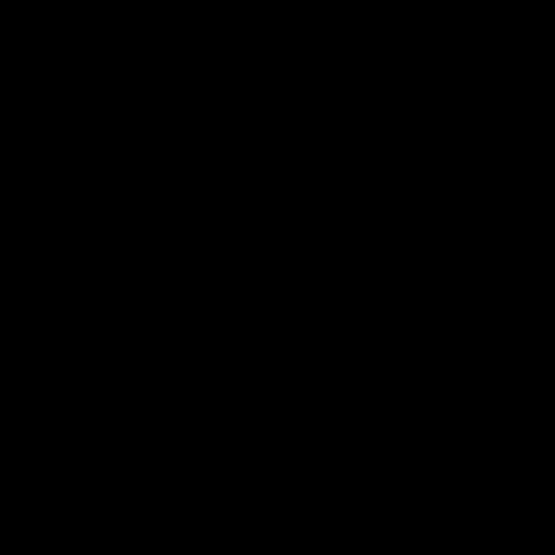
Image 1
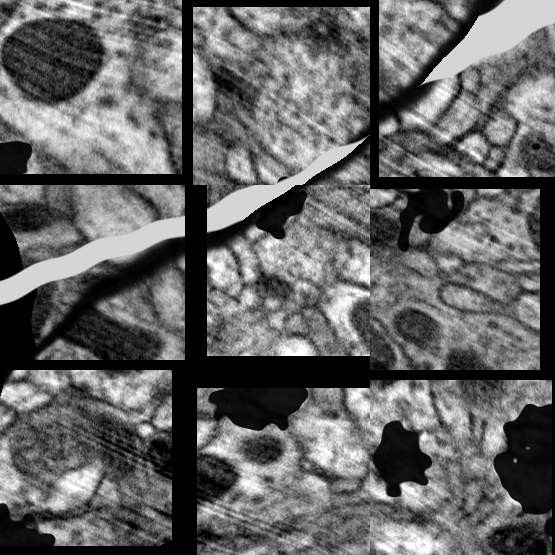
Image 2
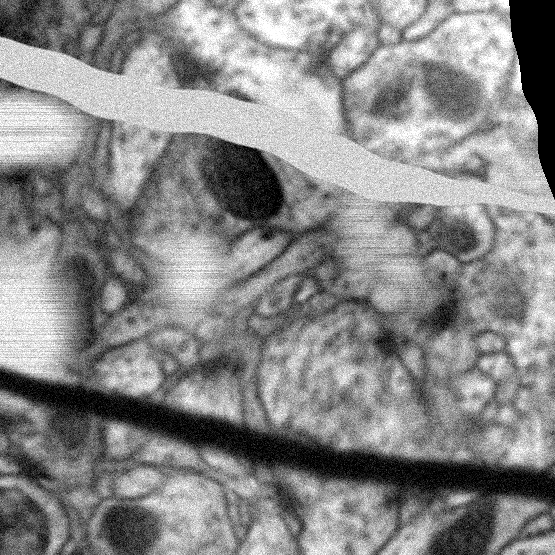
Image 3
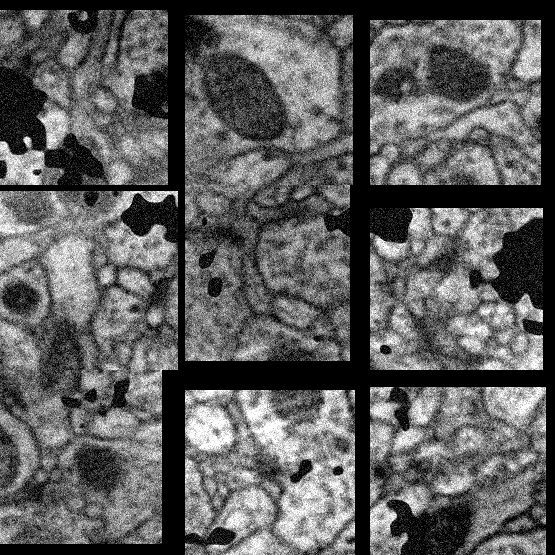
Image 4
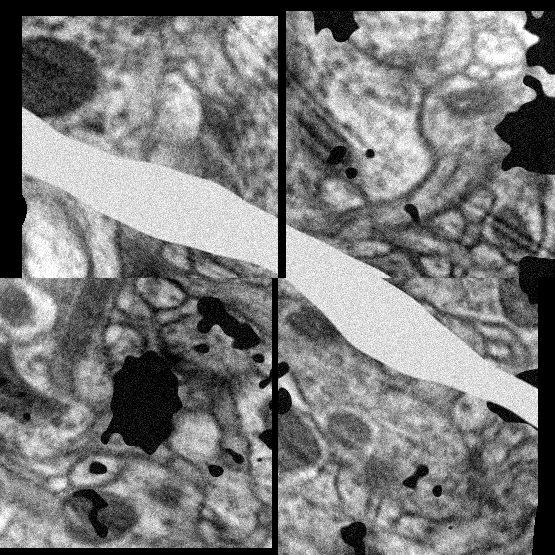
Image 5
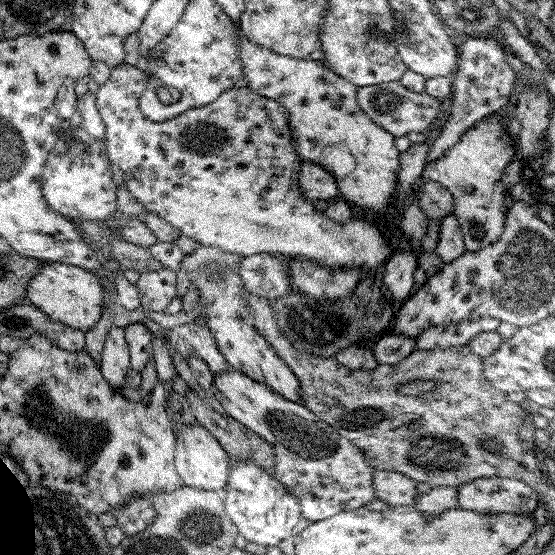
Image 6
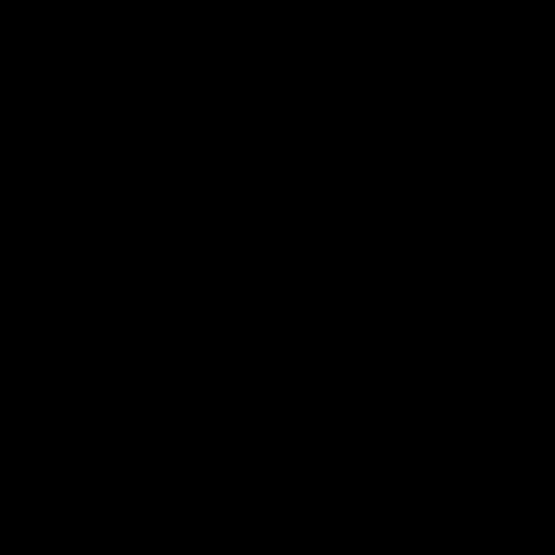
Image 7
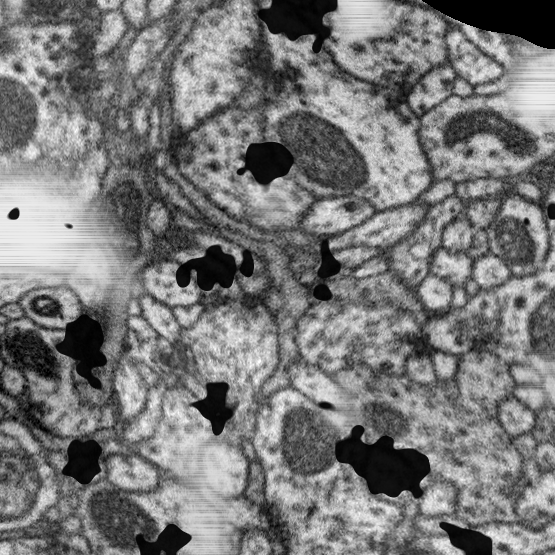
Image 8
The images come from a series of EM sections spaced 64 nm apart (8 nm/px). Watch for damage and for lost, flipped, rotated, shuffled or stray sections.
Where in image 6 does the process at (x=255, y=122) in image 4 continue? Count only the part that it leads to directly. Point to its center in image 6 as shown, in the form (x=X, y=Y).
(x=362, y=155)

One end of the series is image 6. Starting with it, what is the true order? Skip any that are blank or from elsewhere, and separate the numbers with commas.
6, 2, 5, 8, 3, 4

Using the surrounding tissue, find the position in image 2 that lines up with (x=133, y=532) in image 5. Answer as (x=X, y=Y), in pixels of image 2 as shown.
(x=233, y=491)

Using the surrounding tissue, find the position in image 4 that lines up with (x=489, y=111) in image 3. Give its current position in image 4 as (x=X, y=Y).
(x=493, y=91)

